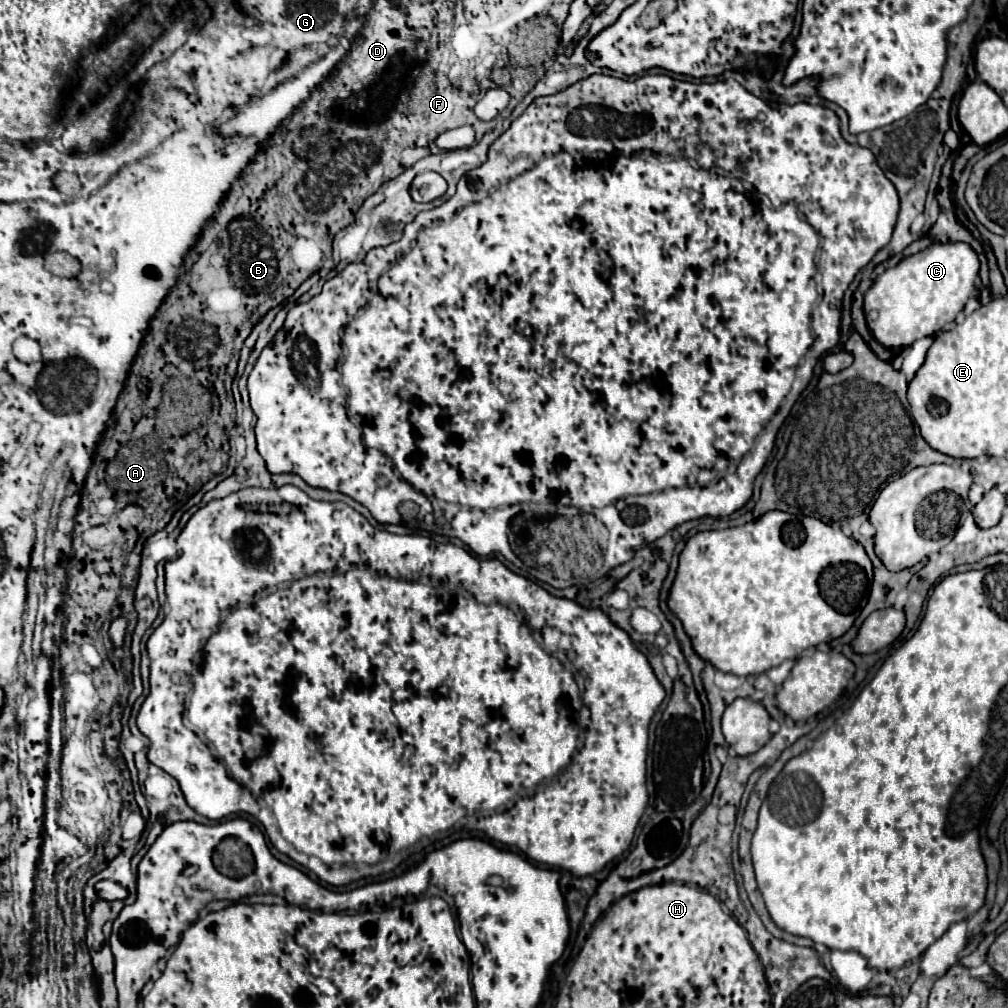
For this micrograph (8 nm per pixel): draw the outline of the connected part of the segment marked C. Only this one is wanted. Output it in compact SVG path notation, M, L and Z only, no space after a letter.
M953 241L933 243L927 249L905 257L895 267L883 271L875 279L871 289L865 293L863 309L865 309L867 325L873 333L873 337L881 345L887 345L889 349L903 349L921 337L929 337L929 335L943 331L945 325L951 325L955 321L955 317L959 315L959 311L965 307L967 299L973 293L973 287L975 287L973 281L977 279L977 275L979 275L979 257L971 249L969 243L961 243L961 241L957 241L957 243L953 243Z

